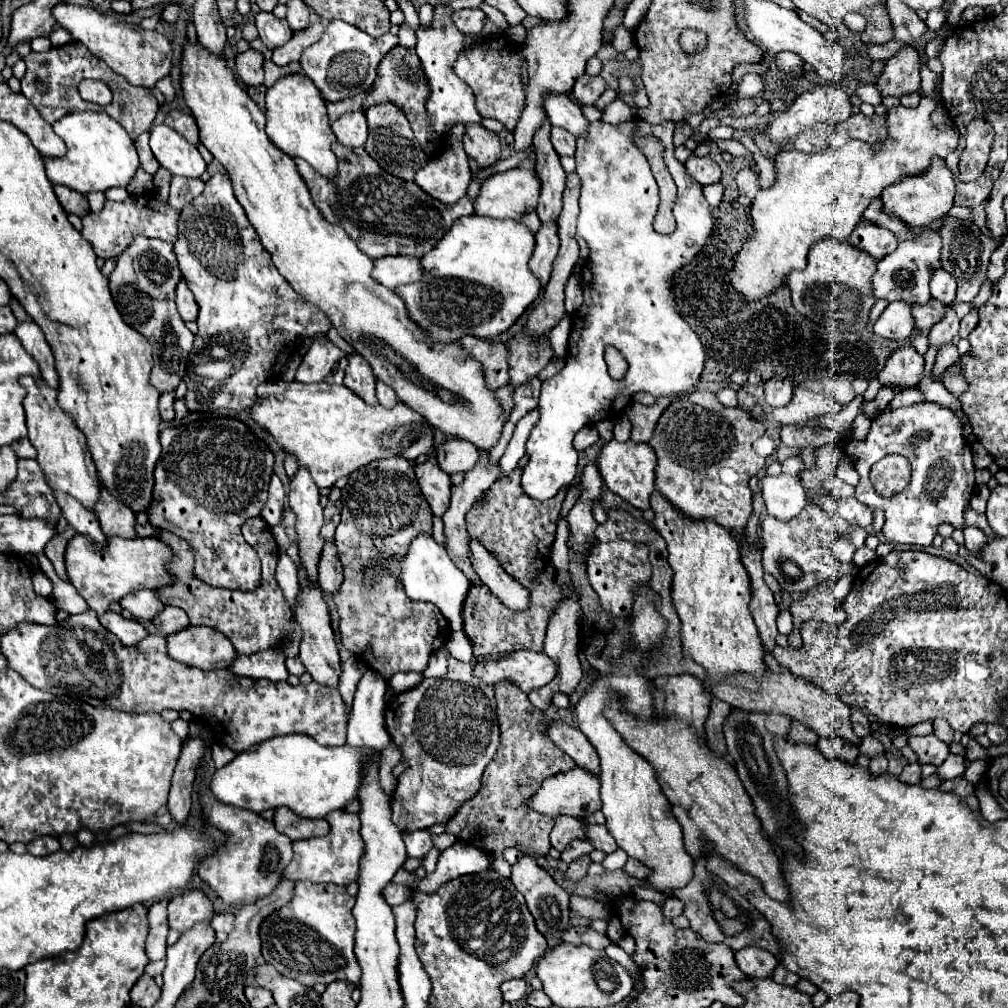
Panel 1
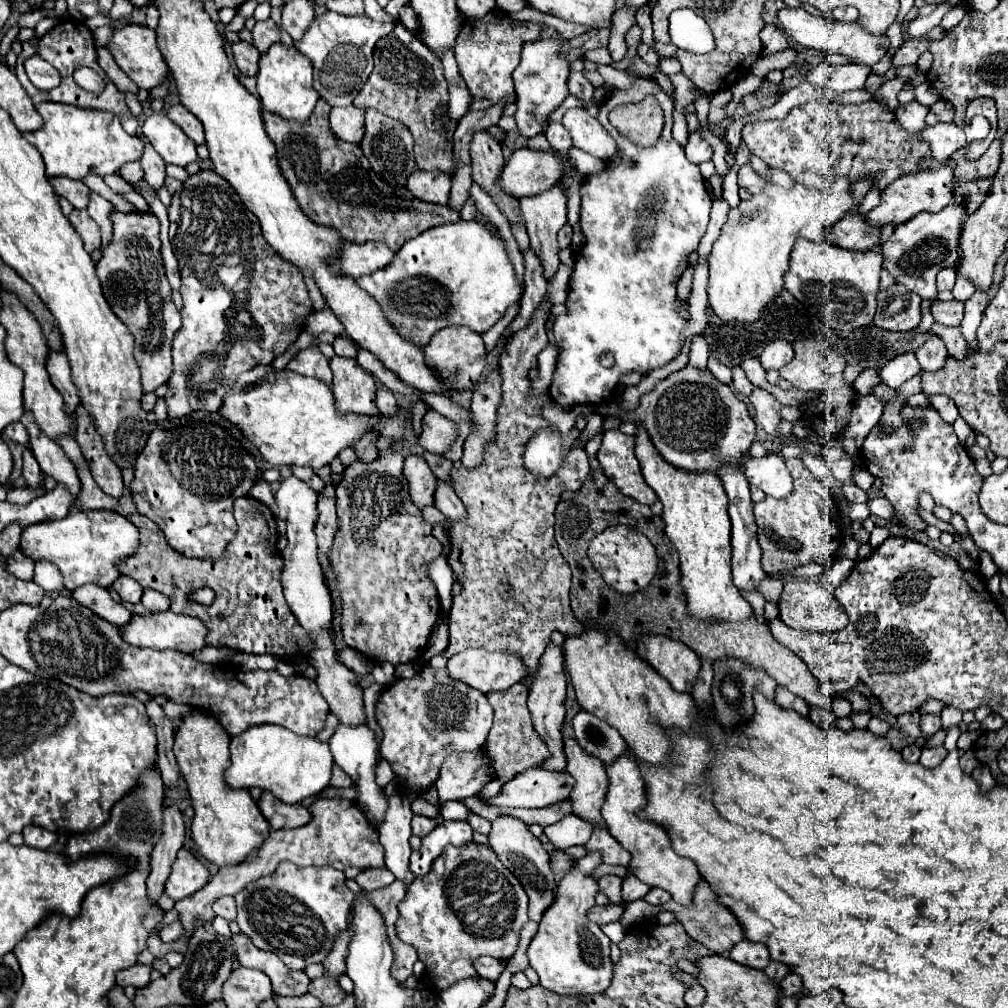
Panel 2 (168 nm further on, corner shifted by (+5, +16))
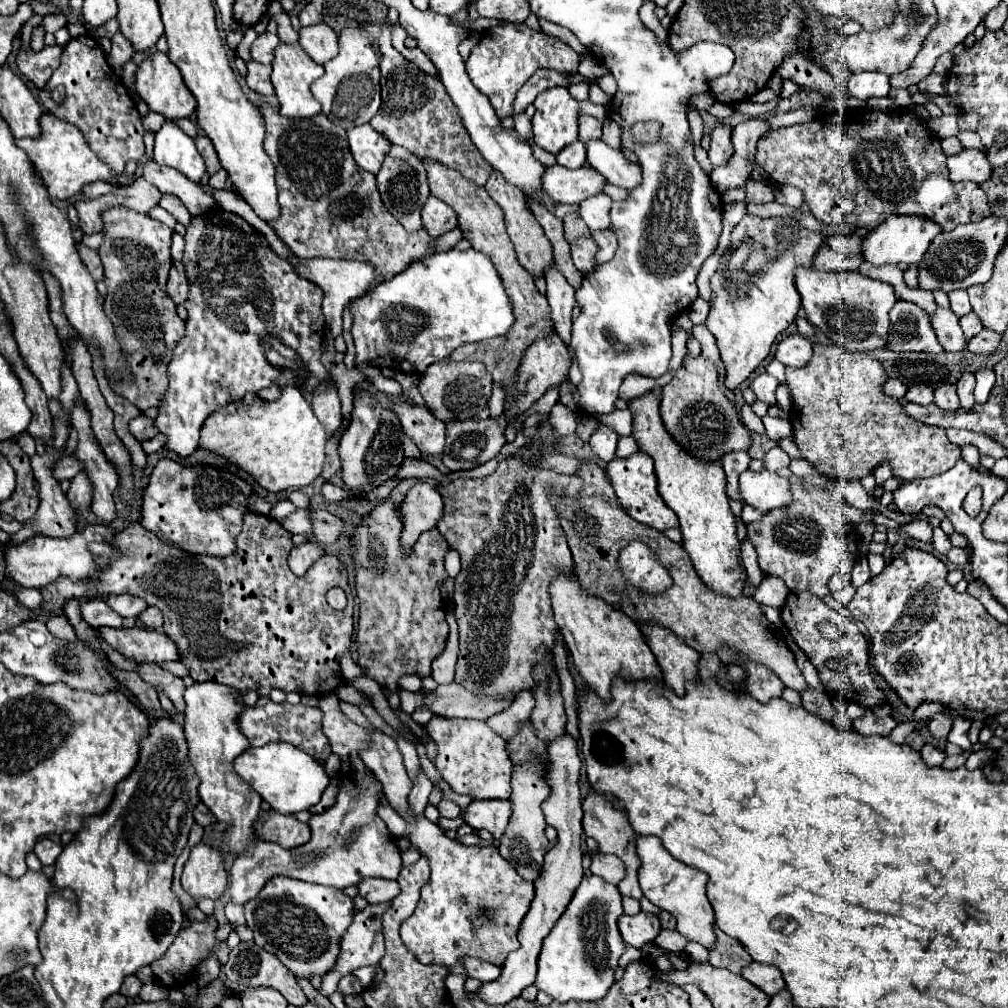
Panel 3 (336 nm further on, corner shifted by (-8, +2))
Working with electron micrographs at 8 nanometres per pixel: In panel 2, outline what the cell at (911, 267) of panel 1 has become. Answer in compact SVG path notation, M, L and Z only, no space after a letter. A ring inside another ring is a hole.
M951 202L941 212L921 212L921 216L915 216L913 220L909 220L909 224L901 224L901 228L897 228L893 236L879 248L879 252L883 254L883 268L897 280L897 284L907 286L921 298L935 298L937 272L945 266L953 266L959 256L963 214L965 208Z

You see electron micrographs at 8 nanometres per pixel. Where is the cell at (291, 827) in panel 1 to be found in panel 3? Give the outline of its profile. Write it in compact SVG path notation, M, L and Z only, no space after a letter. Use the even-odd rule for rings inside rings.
M262 810L254 828L262 840L278 842L284 848L296 848L300 844L306 844L312 836L308 824L302 824L294 816L278 814L276 810Z

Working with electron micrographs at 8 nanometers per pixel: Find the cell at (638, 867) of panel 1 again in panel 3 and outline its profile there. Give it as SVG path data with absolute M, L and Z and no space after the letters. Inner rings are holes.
M594 852L592 854L592 866L590 866L592 874L604 878L606 882L618 884L622 880L622 876L626 876L626 866L618 856L612 854L602 854L602 852Z

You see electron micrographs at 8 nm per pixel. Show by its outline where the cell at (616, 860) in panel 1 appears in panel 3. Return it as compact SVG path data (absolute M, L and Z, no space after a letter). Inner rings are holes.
M598 876L584 878L566 912L558 918L556 926L544 940L538 956L536 988L558 1002L596 1002L604 998L608 988L614 984L618 958L624 952L624 942L616 926L620 916L622 896L618 886Z

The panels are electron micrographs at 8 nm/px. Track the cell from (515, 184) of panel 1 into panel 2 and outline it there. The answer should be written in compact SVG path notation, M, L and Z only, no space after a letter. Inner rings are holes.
M521 148L511 154L507 160L499 186L513 194L515 198L533 196L549 190L557 182L561 182L565 174L565 162L559 154L547 150L529 150Z

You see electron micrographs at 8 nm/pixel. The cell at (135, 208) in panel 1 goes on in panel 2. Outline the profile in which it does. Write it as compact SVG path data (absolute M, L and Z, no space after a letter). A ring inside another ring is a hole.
M73 210L69 216L69 222L73 224L73 228L77 230L77 234L83 240L85 250L91 254L93 250L101 248L101 236L99 236L99 226L95 224L95 220L91 220L91 216L87 214L87 210Z

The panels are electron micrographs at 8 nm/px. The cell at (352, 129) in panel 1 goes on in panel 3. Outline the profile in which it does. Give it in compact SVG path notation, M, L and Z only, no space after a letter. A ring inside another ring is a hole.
M370 124L350 128L348 144L350 144L350 152L356 160L356 164L372 174L376 174L380 170L382 158L386 156L388 148L390 148L390 142L386 138L382 138L382 134L378 134Z

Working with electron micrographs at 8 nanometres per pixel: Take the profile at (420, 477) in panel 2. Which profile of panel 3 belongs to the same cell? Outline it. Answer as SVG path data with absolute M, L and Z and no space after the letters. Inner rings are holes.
M426 482L414 484L402 502L402 544L410 548L422 532L436 528L438 520L442 518L442 510L444 504L436 486Z

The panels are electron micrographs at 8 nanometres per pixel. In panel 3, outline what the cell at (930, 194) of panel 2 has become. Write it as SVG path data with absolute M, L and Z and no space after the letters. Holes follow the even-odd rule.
M890 214L890 218L886 218L886 222L882 222L878 228L874 228L862 242L862 252L864 252L864 260L880 266L880 264L898 264L898 262L906 262L906 264L916 264L920 262L922 254L928 250L930 242L934 240L936 234L940 234L940 226L938 222L930 220L930 218L922 218L922 216L910 216L910 214Z

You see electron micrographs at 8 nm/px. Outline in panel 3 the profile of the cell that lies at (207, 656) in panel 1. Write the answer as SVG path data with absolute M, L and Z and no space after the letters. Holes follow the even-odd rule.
M100 628L100 636L122 656L134 662L168 662L182 660L176 642L156 630L144 628Z

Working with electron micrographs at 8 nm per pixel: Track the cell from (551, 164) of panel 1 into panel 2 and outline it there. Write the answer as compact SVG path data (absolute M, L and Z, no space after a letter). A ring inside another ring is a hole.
M553 186L551 190L547 190L543 194L537 194L537 196L531 196L527 200L521 200L521 212L525 216L527 234L529 234L529 240L531 240L529 248L539 256L539 260L543 264L543 276L549 282L555 276L557 266L561 264L561 260L559 260L559 250L561 248L557 244L557 232L561 230L561 226L567 220L567 198L559 190L559 186Z

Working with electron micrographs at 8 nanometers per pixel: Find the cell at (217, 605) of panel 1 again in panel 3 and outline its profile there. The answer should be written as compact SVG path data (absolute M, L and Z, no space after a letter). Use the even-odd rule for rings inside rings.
M248 512L244 516L244 528L242 532L238 534L238 550L234 556L230 558L210 558L210 556L200 556L200 554L188 554L176 546L170 546L170 544L164 544L154 532L142 528L138 522L130 524L128 528L124 528L122 532L118 532L116 536L116 546L124 552L124 556L120 558L114 558L112 550L106 546L106 544L90 544L90 552L96 556L96 560L102 564L102 576L98 578L98 582L72 582L68 578L58 578L58 582L52 582L50 586L42 588L42 594L44 594L44 608L46 610L58 610L68 598L82 598L86 594L98 594L98 592L106 592L106 594L132 594L132 596L140 596L148 602L148 606L156 606L162 610L164 614L164 632L170 634L170 638L176 642L176 646L180 648L180 654L182 654L182 660L184 664L190 668L190 676L196 680L196 682L206 682L206 680L216 680L220 684L228 684L228 686L234 686L238 690L256 690L260 696L266 696L270 694L272 688L282 688L284 692L300 692L300 694L326 694L326 692L334 692L340 684L342 684L342 672L340 672L340 658L350 650L350 642L352 642L352 592L350 592L350 586L348 586L348 574L346 574L346 568L342 566L342 562L336 558L336 556L330 556L330 554L324 554L318 562L314 562L308 572L304 576L296 576L288 564L286 564L286 558L294 547L292 544L292 534L288 530L282 528L280 522L276 522L274 518L268 518L268 516L262 516L262 514L254 514L254 512ZM332 586L340 586L346 596L348 596L348 606L344 610L334 610L330 608L330 604L326 602L326 592L332 588Z

